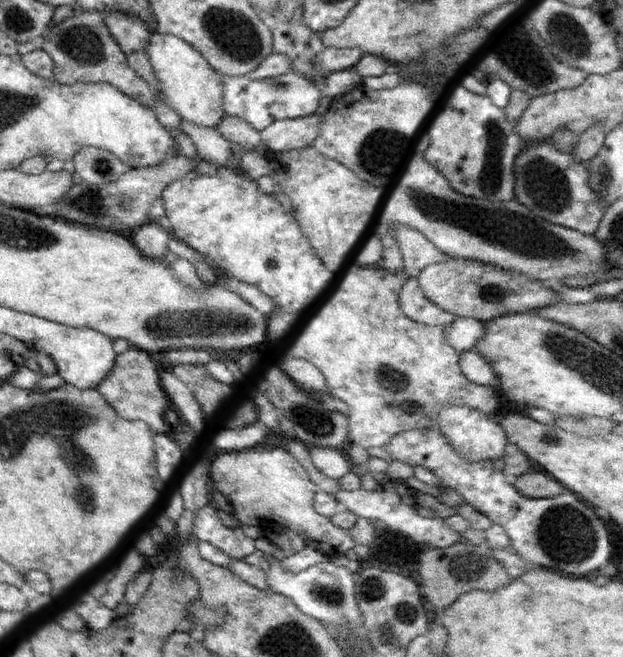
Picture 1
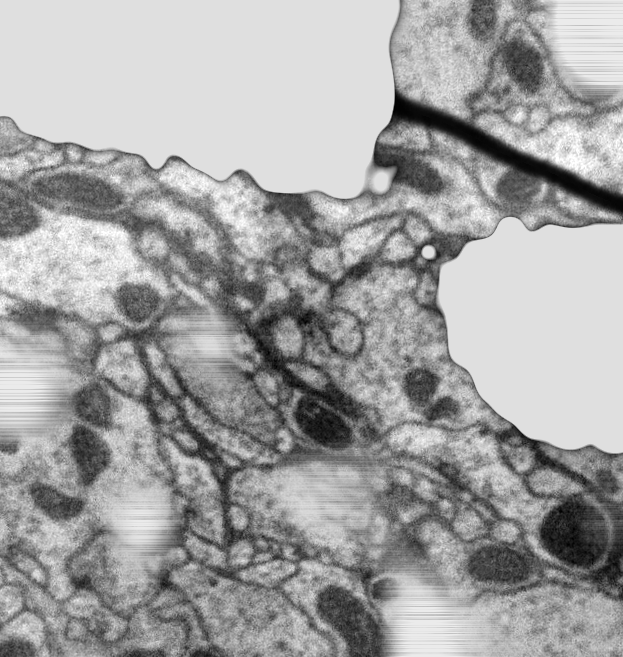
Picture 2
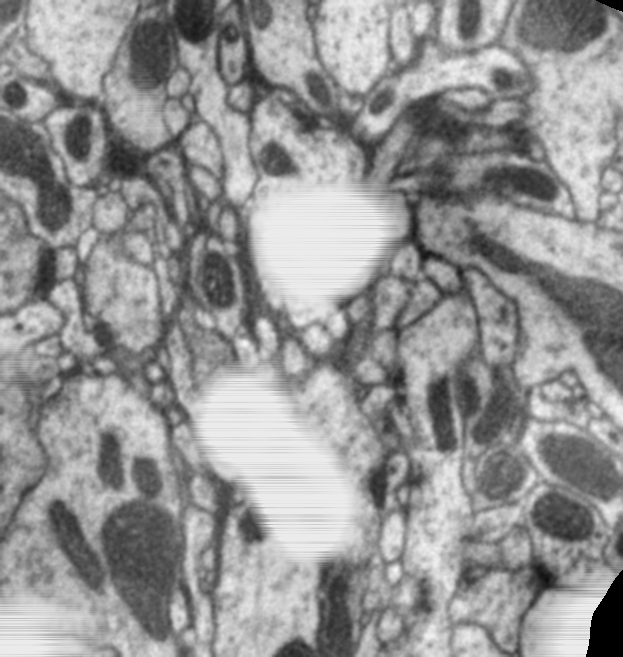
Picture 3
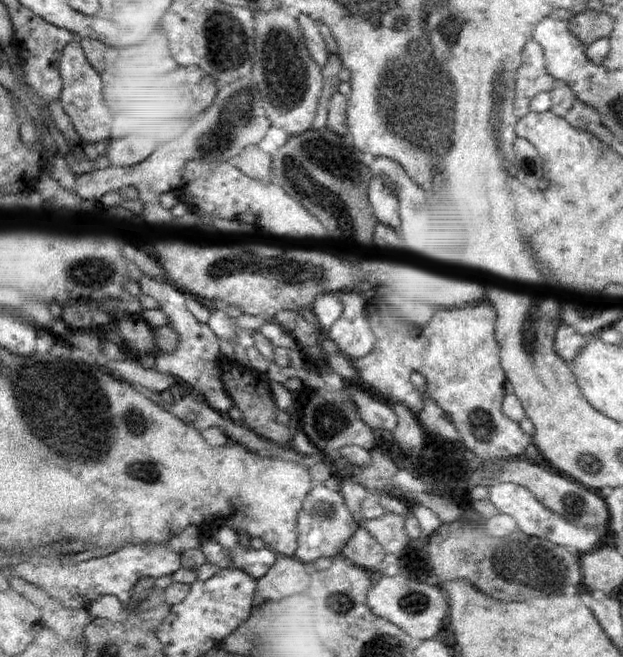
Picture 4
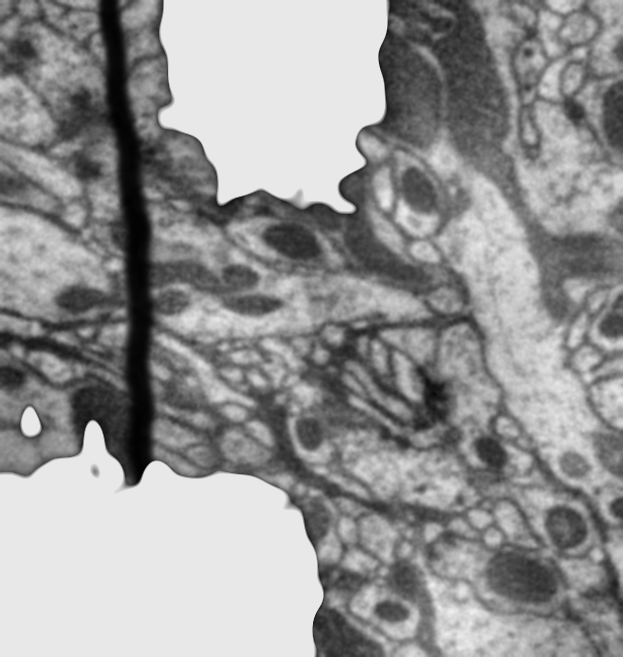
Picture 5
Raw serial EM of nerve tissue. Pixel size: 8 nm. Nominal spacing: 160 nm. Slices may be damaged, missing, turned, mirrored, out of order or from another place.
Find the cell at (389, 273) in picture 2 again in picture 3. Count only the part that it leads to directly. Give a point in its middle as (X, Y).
(306, 175)

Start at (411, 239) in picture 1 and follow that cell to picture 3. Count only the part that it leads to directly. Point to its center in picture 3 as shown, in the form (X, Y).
(403, 46)

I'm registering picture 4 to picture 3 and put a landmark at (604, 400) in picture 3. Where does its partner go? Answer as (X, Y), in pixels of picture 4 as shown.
(342, 45)

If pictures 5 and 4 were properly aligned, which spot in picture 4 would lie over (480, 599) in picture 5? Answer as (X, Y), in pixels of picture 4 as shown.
(495, 589)

